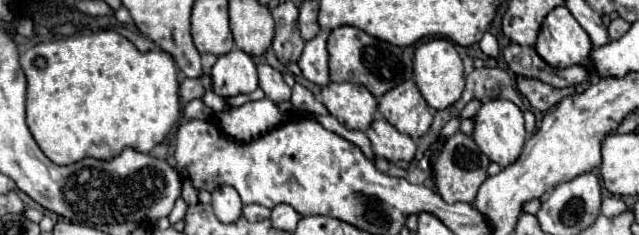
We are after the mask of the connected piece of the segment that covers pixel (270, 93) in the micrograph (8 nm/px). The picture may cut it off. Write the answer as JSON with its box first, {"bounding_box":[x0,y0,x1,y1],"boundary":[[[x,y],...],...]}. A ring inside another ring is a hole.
{"bounding_box":[257,65,291,103],"boundary":[[[257,65],[259,71],[259,87],[265,91],[265,97],[273,103],[289,101],[291,99],[291,87],[283,81],[281,73],[269,65]]]}

